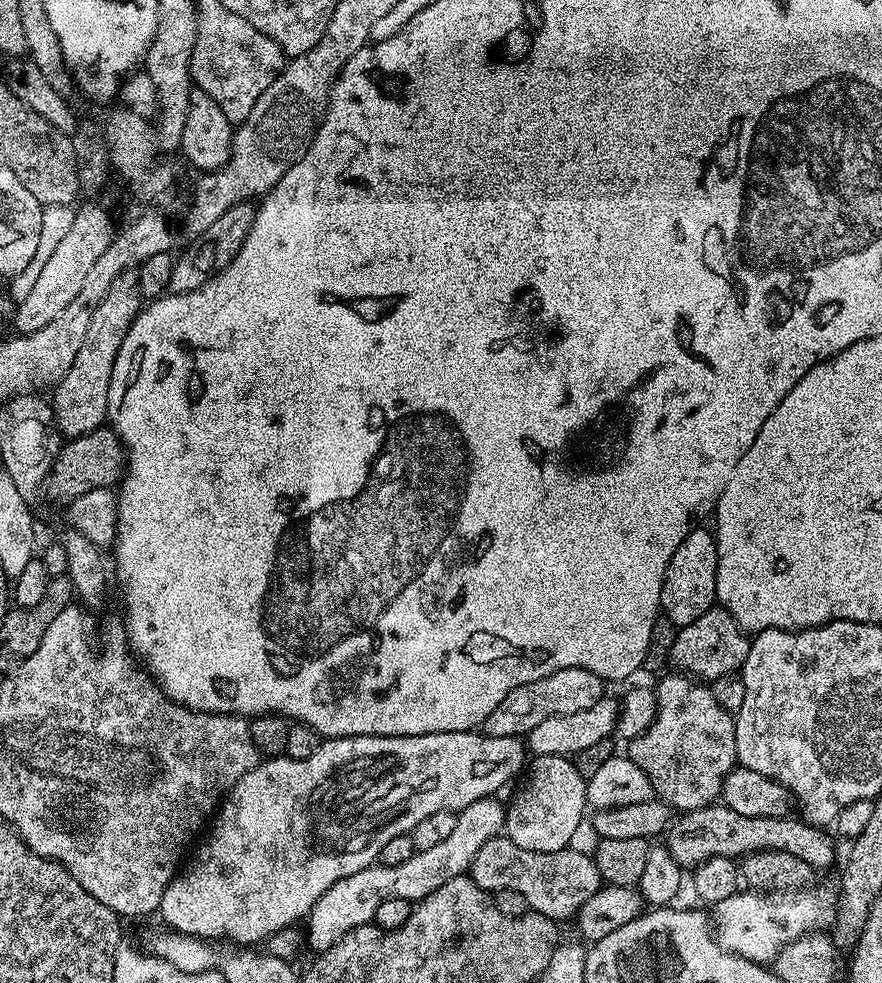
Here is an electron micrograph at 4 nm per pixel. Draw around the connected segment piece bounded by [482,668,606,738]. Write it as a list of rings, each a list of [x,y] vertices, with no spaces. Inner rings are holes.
[[[567,668],[558,670],[538,682],[530,682],[526,686],[518,686],[498,702],[498,710],[490,714],[482,725],[482,731],[487,736],[519,736],[527,737],[534,726],[541,722],[546,722],[546,718],[554,718],[558,714],[575,714],[578,710],[587,710],[589,706],[594,706],[594,702],[605,699],[605,681],[601,676],[594,674],[590,670],[581,668]]]

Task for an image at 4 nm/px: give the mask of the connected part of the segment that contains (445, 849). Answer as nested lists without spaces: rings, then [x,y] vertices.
[[[486,796],[478,798],[478,802],[470,802],[470,806],[456,813],[454,831],[448,835],[446,842],[433,846],[431,850],[416,851],[409,860],[398,866],[377,862],[370,868],[358,870],[358,874],[350,874],[334,882],[334,886],[330,886],[330,890],[316,900],[316,905],[306,917],[306,944],[313,948],[313,953],[319,954],[333,948],[350,930],[373,923],[379,904],[386,898],[406,898],[419,902],[434,894],[438,886],[446,886],[446,882],[456,876],[465,875],[471,869],[478,850],[505,831],[506,808],[498,801],[496,796]]]

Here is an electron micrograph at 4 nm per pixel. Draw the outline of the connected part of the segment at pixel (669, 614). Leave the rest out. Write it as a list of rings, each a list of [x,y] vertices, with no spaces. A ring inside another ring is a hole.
[[[703,527],[693,528],[690,534],[686,534],[686,538],[682,538],[678,550],[674,550],[674,558],[670,558],[670,566],[666,566],[660,595],[660,610],[677,629],[694,622],[694,618],[702,618],[702,614],[706,614],[706,610],[710,610],[717,603],[716,537],[709,529],[707,532]]]

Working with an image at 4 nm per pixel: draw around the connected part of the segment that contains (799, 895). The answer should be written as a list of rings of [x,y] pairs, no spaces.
[[[738,890],[730,898],[722,898],[722,902],[715,904],[714,935],[728,951],[753,964],[767,965],[790,942],[817,931],[827,916],[829,919],[830,900],[828,904],[826,897],[812,891],[761,894],[751,890]]]

